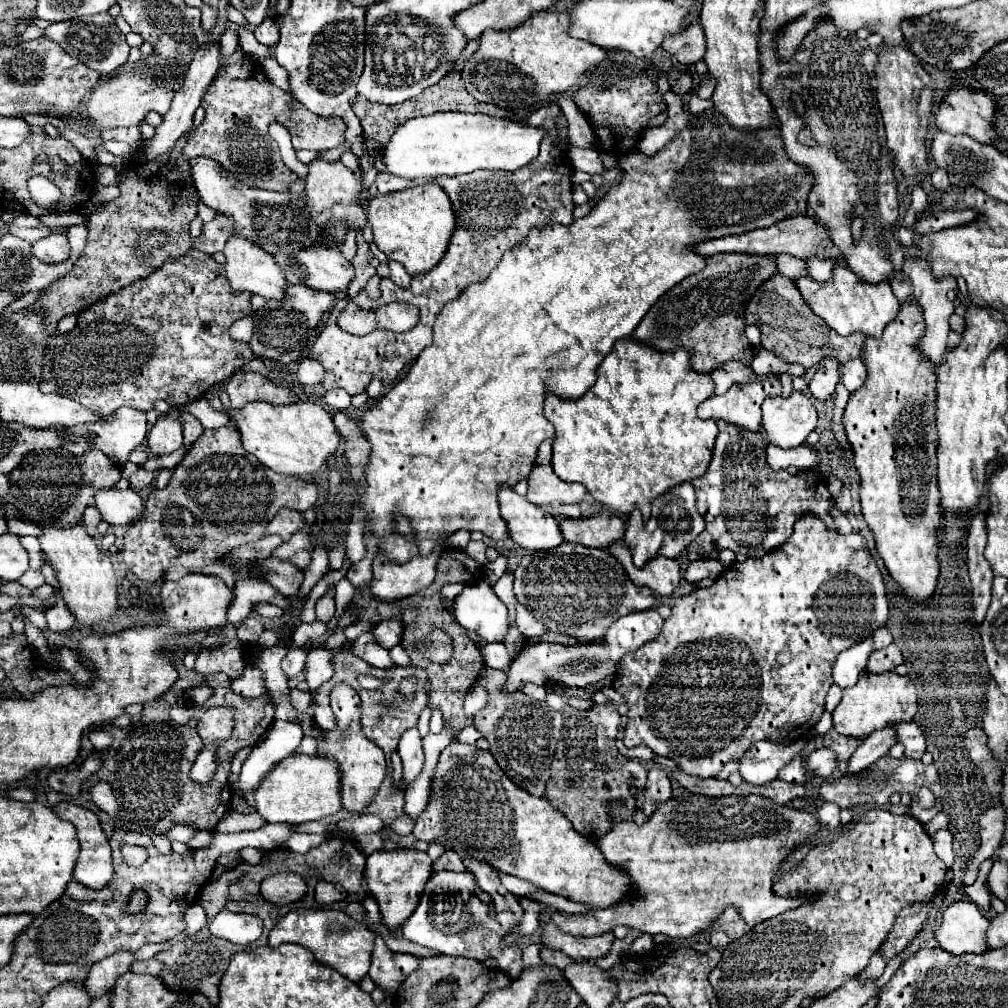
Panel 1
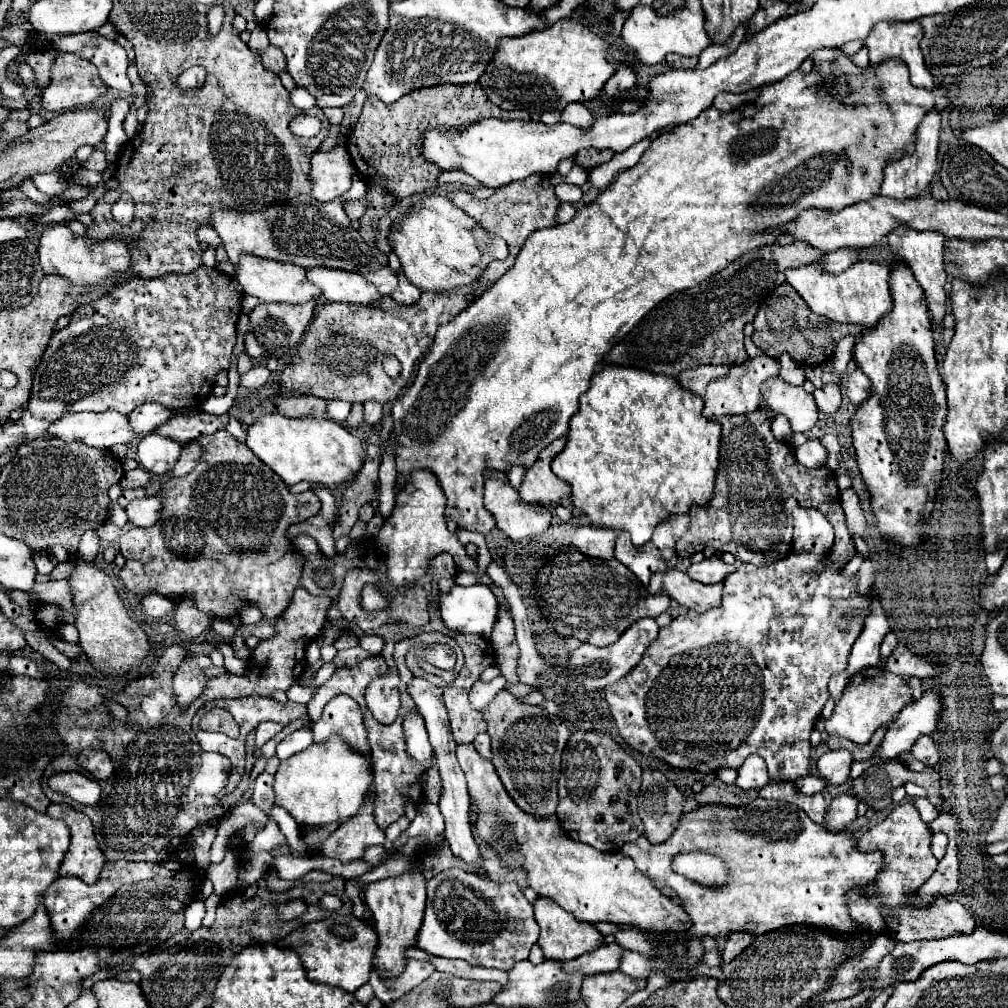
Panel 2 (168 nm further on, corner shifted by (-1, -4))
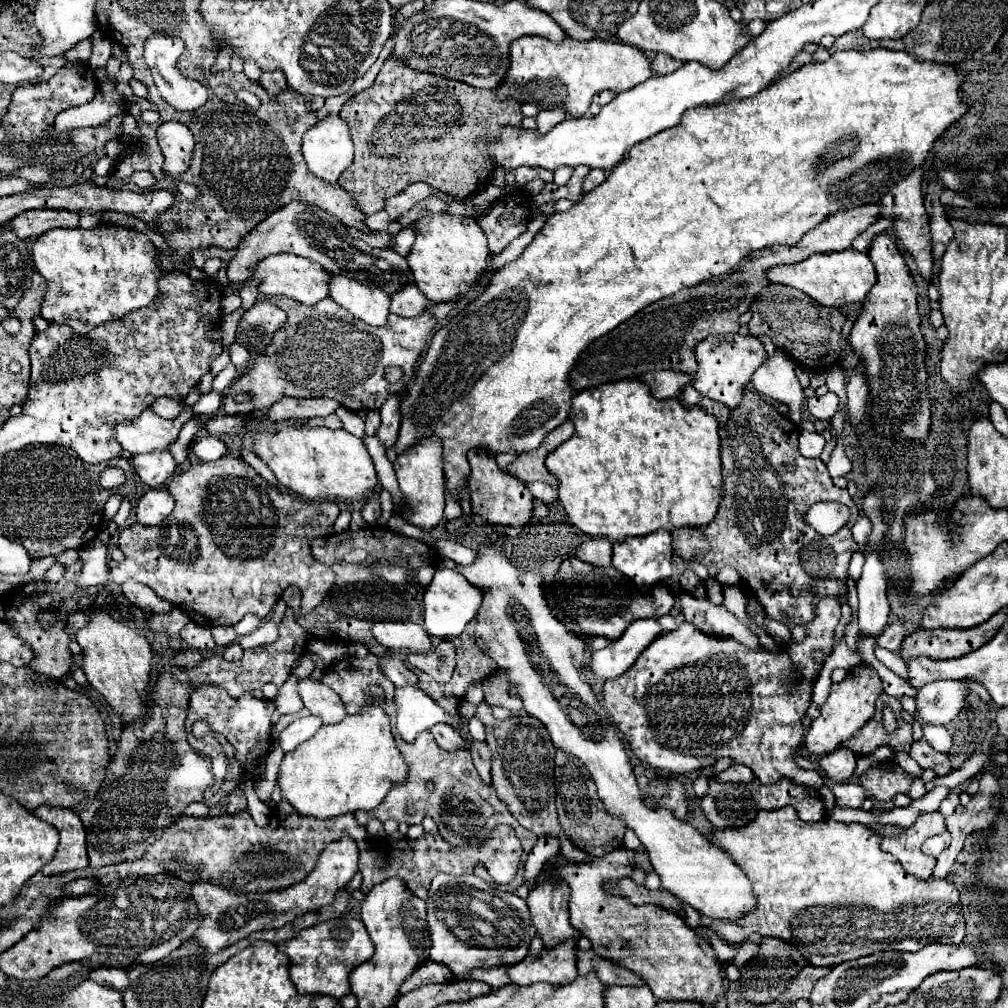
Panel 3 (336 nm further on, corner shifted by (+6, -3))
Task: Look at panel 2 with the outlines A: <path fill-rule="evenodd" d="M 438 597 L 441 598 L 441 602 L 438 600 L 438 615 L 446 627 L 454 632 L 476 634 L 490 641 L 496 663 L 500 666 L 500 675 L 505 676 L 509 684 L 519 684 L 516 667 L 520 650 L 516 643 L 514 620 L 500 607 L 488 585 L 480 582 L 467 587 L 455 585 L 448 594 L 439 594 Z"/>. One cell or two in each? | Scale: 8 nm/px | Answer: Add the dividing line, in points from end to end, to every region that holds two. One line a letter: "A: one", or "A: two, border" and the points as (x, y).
A: two, border (501, 608), (497, 614), (497, 621), (490, 633), (490, 640)

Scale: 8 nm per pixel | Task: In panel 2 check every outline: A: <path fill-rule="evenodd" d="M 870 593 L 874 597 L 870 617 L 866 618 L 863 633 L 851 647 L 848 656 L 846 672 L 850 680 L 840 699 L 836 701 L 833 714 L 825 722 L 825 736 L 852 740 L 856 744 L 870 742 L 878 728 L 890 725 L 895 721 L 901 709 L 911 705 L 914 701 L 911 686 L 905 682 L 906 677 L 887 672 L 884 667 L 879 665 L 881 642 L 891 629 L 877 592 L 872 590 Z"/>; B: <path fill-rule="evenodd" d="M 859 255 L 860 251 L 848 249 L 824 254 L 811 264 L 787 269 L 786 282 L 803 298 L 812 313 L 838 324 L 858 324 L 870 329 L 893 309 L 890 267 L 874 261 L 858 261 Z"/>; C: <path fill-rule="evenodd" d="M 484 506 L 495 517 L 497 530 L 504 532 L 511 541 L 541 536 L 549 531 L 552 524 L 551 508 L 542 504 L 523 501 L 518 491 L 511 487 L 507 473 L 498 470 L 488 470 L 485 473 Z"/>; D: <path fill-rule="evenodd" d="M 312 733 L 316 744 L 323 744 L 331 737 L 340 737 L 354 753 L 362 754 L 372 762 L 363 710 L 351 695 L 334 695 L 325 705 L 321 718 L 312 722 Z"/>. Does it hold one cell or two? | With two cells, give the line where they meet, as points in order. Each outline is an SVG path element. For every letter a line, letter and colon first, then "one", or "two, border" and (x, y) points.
A: two, border (878, 665), (866, 667), (850, 677)
B: two, border (857, 261), (835, 274), (829, 273), (812, 263)
C: one
D: one

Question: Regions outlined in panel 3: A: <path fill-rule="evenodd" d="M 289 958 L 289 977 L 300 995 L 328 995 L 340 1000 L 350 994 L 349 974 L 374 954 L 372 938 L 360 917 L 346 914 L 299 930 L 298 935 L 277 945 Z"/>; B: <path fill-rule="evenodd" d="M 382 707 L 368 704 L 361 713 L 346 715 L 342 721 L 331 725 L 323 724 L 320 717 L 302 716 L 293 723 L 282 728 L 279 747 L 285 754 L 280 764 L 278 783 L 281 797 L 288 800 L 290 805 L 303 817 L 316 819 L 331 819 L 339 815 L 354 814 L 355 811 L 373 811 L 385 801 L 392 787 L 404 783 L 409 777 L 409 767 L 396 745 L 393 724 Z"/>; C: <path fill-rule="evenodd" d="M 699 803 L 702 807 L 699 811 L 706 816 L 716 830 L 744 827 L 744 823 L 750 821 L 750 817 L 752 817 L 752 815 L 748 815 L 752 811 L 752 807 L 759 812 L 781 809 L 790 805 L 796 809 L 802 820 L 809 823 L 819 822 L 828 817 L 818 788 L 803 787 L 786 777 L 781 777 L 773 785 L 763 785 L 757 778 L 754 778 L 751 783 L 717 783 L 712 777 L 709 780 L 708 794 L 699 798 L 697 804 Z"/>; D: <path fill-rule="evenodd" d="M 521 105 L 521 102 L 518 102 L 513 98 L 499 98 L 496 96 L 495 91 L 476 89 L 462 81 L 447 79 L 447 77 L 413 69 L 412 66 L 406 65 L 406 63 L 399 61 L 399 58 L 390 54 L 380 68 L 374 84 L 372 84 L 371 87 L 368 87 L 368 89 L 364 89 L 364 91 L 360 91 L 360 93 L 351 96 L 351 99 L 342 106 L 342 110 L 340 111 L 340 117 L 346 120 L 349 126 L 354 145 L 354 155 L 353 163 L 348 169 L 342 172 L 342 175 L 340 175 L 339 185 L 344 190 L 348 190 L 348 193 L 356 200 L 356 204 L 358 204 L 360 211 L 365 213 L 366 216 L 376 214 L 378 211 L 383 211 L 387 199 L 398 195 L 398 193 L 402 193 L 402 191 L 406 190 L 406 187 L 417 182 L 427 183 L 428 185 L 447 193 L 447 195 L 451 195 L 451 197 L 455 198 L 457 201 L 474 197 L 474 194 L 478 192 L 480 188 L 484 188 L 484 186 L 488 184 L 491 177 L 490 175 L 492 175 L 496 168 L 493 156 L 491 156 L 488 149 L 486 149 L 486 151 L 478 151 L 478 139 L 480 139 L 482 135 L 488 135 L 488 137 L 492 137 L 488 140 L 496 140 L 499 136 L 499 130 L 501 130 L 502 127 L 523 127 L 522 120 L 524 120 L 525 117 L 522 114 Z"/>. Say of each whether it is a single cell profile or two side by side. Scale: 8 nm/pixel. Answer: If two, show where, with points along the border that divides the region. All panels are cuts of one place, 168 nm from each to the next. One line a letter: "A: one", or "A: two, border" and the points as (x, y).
A: one
B: two, border (322, 723), (309, 738), (289, 752), (284, 753)
C: one
D: one

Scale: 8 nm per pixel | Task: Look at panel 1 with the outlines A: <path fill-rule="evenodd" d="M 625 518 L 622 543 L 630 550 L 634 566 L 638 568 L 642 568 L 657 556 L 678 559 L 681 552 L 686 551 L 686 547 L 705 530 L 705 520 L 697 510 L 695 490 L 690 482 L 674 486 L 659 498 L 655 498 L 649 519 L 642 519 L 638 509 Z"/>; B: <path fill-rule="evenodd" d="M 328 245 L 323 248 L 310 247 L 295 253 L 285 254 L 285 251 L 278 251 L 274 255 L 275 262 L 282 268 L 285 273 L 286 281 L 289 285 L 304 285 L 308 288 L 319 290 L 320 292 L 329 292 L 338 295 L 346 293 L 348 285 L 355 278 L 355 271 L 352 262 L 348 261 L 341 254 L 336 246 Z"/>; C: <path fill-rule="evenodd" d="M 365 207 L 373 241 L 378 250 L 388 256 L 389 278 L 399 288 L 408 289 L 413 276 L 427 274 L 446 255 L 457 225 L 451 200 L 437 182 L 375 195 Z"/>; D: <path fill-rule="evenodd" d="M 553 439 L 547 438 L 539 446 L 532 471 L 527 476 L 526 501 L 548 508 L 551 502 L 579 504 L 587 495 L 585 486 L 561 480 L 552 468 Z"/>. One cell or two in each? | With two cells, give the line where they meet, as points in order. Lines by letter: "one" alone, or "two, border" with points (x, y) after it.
A: one
B: one
C: two, border (389, 260), (397, 261), (412, 276)
D: one

